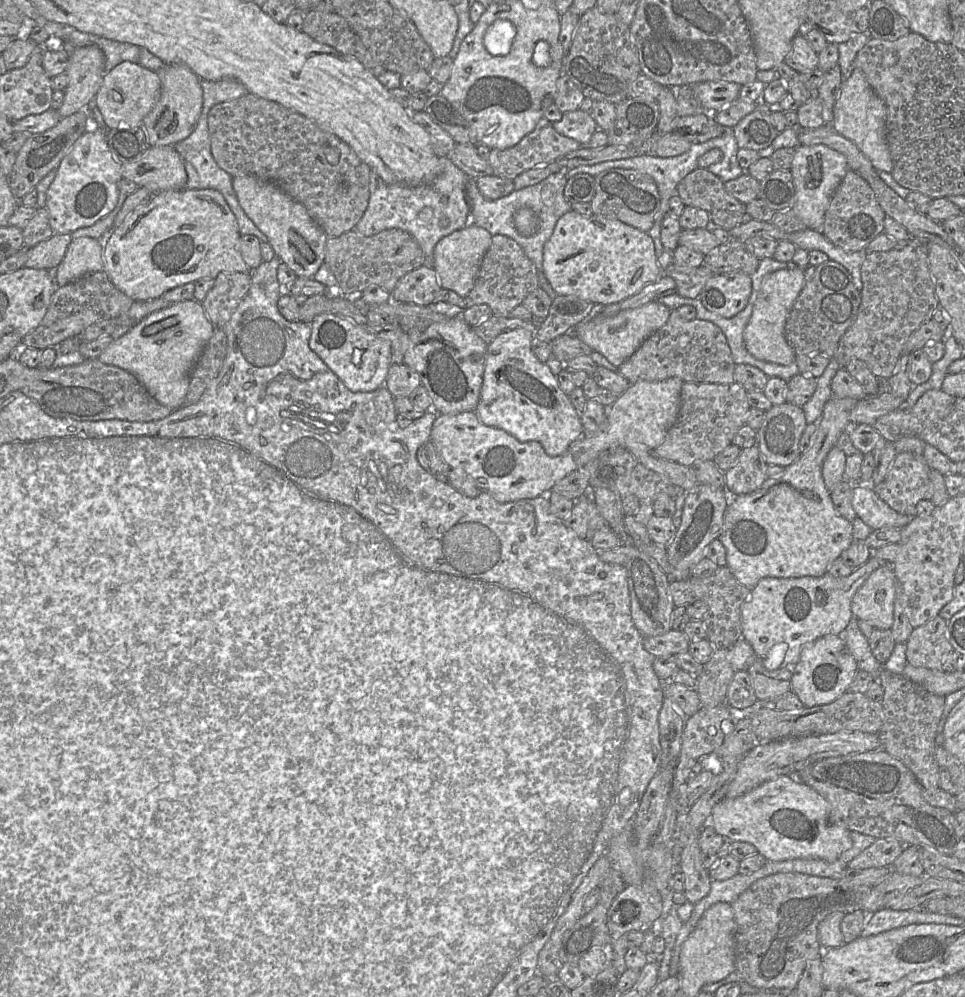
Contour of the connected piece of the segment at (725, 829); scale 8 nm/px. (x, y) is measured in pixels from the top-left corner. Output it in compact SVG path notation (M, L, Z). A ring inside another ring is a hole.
M788 775L767 781L736 798L724 798L712 810L709 824L732 842L754 845L767 861L836 860L852 847L850 830L829 822L831 806L813 788Z

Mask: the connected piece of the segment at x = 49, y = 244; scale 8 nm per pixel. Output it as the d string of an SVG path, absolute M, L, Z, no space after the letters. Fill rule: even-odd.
M54 233L49 239L29 249L24 267L55 270L63 260L71 241L71 233Z

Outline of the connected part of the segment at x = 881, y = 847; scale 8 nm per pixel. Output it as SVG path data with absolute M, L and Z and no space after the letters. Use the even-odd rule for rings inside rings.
M878 838L852 859L848 868L865 869L891 867L894 860L901 854L904 844L894 838Z

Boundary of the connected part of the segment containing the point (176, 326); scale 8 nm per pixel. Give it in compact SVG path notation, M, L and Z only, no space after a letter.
M184 300L155 311L133 325L101 353L100 361L134 374L160 404L176 410L185 405L189 376L216 326L208 318L202 302Z

